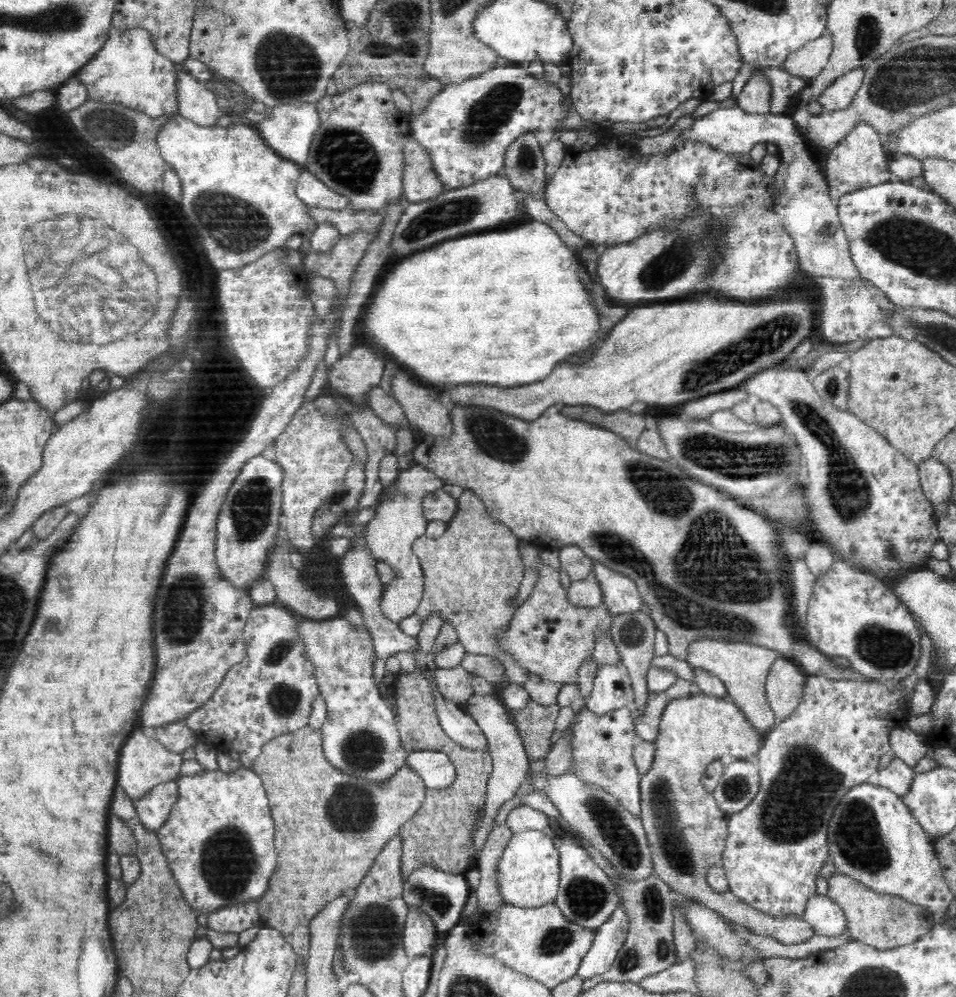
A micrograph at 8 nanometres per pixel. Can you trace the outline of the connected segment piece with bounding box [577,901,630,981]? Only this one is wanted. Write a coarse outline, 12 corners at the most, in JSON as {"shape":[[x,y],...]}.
{"shape":[[618,910],[595,929],[579,964],[586,981],[608,972],[626,940],[628,913]]}

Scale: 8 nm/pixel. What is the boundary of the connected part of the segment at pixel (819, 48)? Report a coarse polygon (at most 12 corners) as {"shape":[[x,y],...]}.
{"shape":[[830,34],[792,52],[782,68],[792,76],[816,78],[830,60]]}

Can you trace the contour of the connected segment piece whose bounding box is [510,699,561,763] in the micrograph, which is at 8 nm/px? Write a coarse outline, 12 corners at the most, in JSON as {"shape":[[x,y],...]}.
{"shape":[[560,709],[510,710],[530,763],[549,753]]}

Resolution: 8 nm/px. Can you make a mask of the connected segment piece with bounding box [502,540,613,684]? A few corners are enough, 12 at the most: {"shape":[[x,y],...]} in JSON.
{"shape":[[521,540],[538,571],[502,647],[532,674],[572,683],[611,632],[604,606],[572,606],[559,570]]}

